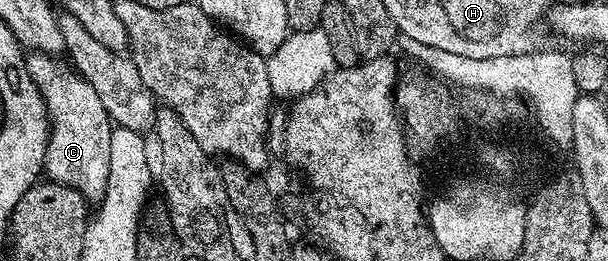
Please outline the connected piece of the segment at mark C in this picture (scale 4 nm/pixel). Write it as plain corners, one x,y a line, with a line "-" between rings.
38,52
28,53
26,59
29,76
46,100
47,112
51,119
51,135
47,141
43,161
46,177
52,182
60,182
81,192
81,196
86,198
88,203
102,202
109,184
109,140
113,129
111,118
105,112
105,104
101,104
93,84
86,82
66,61
58,62
60,60
58,57

